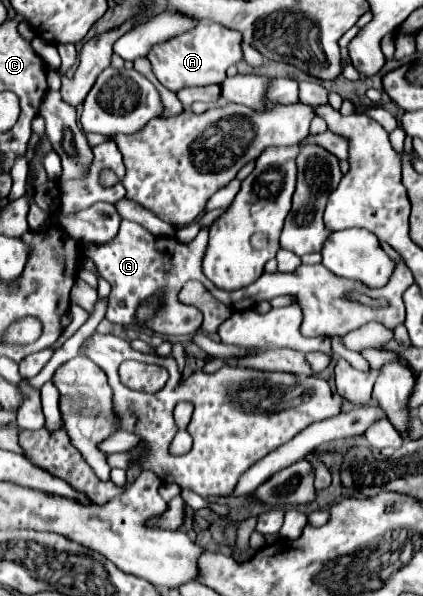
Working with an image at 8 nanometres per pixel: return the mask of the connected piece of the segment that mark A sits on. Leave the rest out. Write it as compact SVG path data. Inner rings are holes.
M198 22L192 30L186 30L184 34L170 38L168 42L152 46L146 58L150 60L152 72L158 78L158 82L168 90L178 92L188 86L206 86L206 84L224 82L228 66L236 64L244 56L240 42L242 34L236 30L224 28L214 22L204 22L204 24Z

